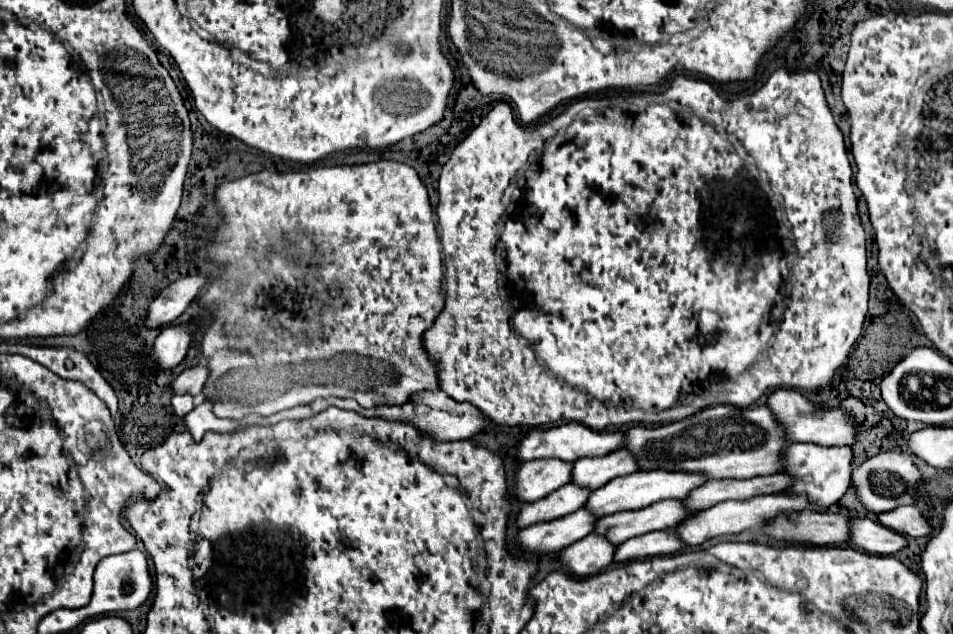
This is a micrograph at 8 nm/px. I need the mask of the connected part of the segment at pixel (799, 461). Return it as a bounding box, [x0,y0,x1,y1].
[783,443,853,509]

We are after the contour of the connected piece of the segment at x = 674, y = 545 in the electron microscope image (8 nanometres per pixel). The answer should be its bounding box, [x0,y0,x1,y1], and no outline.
[615,531,687,563]

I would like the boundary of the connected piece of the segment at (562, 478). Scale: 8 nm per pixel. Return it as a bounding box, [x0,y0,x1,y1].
[517,459,573,501]

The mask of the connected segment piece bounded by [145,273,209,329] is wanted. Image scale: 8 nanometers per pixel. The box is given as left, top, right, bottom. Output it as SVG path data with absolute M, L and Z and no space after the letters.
M197 273L197 275L187 275L187 277L173 281L151 303L145 325L151 329L151 327L161 327L165 323L175 321L191 305L191 301L197 299L199 291L207 283L207 277L209 275L205 273Z

